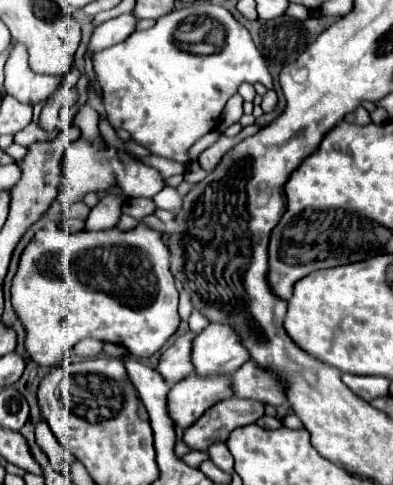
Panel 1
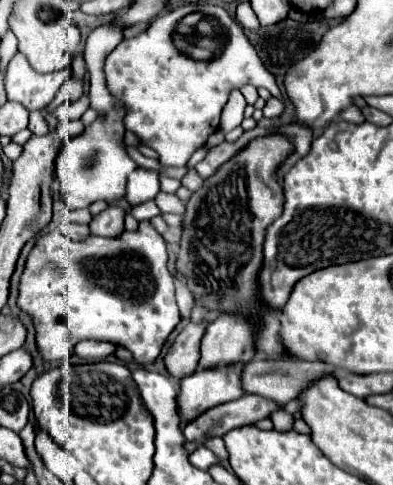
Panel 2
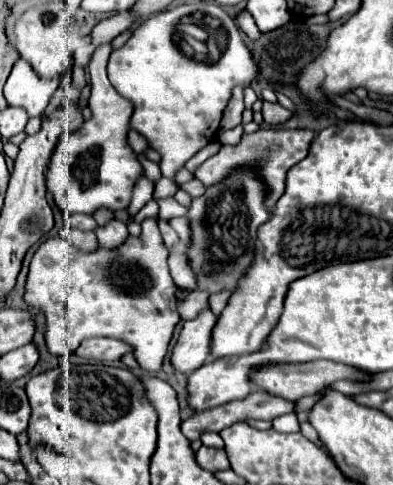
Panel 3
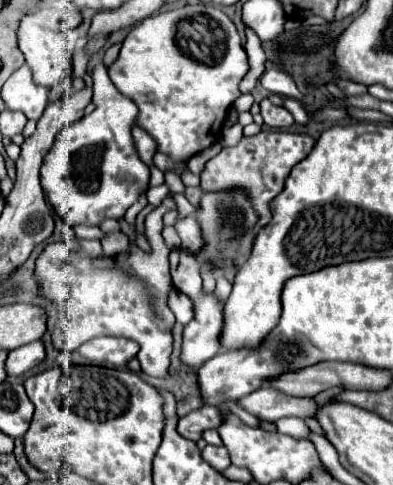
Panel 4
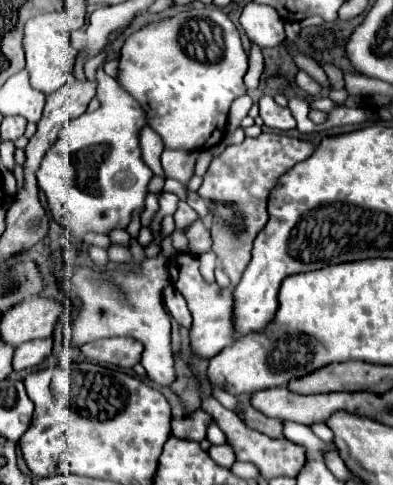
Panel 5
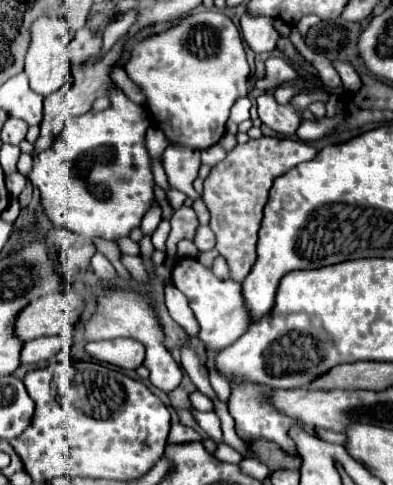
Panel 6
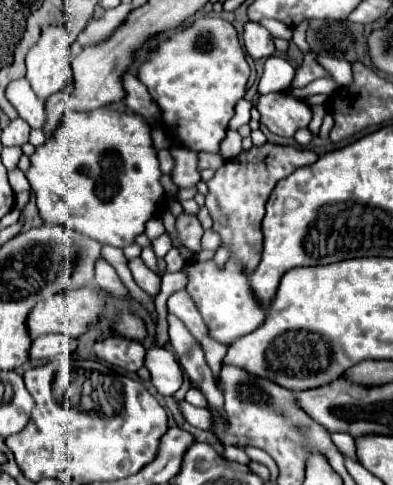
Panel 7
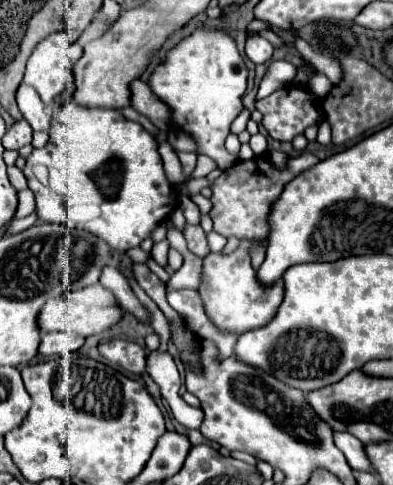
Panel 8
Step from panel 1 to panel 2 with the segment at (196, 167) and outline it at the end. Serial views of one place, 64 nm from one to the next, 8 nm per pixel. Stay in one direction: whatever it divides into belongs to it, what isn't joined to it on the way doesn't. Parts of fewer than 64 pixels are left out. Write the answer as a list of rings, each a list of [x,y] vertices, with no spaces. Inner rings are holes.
[[[190,168],[190,170],[188,170],[188,174],[182,178],[182,184],[184,184],[188,190],[192,190],[192,192],[194,192],[196,188],[200,188],[200,184],[202,184],[202,182],[204,182],[204,180],[202,180],[202,176],[200,176],[194,168]]]

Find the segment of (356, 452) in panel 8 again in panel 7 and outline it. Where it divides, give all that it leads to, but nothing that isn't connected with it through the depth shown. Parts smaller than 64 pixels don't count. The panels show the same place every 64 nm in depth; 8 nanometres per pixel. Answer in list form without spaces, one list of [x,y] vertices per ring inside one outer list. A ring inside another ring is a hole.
[[[336,432],[336,434],[332,434],[332,442],[338,446],[338,450],[342,450],[344,454],[356,458],[356,456],[354,456],[354,450],[356,450],[356,448],[354,448],[354,438],[352,438],[350,434]]]

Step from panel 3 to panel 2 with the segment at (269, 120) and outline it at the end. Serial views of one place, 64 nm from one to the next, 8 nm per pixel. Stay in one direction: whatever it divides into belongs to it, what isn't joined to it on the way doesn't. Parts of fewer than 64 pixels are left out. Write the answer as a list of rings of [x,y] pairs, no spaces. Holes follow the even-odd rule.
[[[272,96],[272,98],[266,102],[266,106],[264,106],[264,116],[266,116],[266,118],[274,118],[274,116],[282,114],[282,110],[284,110],[284,104],[282,104],[278,98]]]

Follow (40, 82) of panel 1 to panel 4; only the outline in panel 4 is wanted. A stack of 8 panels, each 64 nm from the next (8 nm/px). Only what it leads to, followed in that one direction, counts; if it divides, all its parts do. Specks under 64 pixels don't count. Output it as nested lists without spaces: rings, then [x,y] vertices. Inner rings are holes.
[[[22,64],[4,84],[2,98],[8,110],[20,110],[28,120],[38,120],[48,104],[48,88],[34,82],[28,64]]]

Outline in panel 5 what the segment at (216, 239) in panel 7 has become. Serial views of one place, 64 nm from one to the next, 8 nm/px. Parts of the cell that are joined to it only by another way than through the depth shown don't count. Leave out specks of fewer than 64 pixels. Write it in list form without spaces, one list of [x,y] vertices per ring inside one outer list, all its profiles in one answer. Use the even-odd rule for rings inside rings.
[[[198,218],[194,220],[188,230],[184,230],[184,234],[188,236],[188,250],[192,254],[202,254],[208,252],[212,246],[212,238],[210,238],[210,230],[204,226],[204,222]]]

